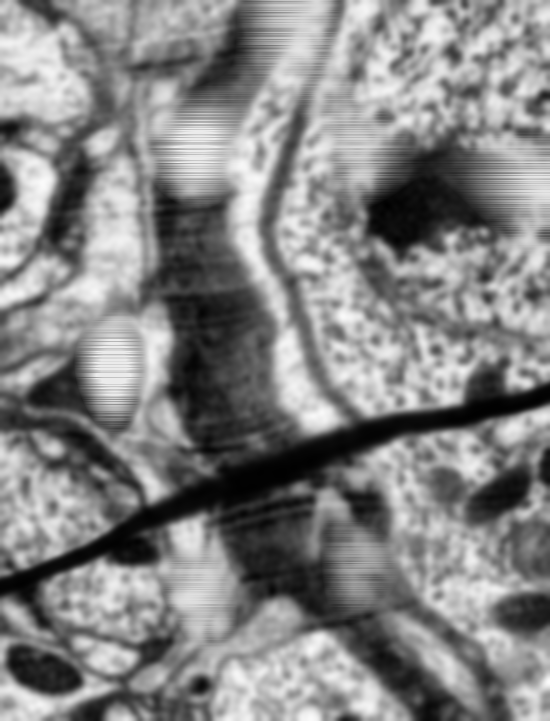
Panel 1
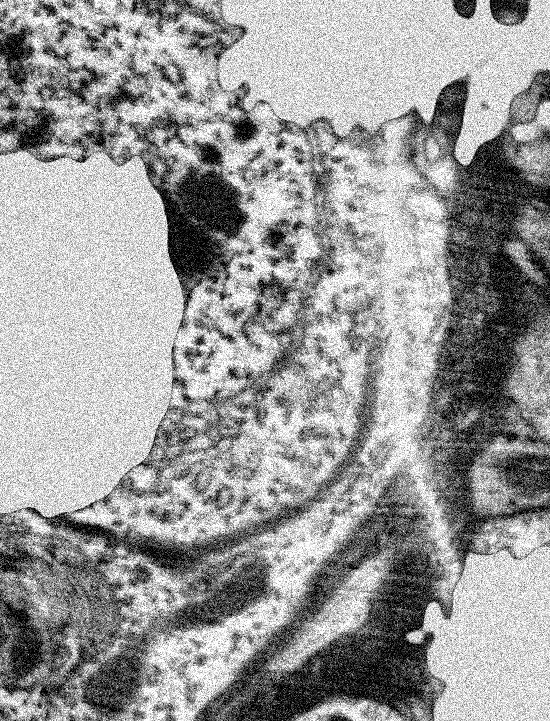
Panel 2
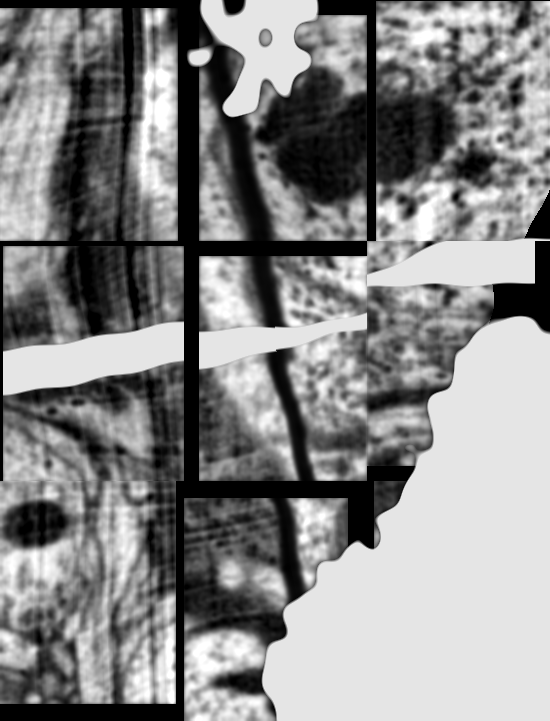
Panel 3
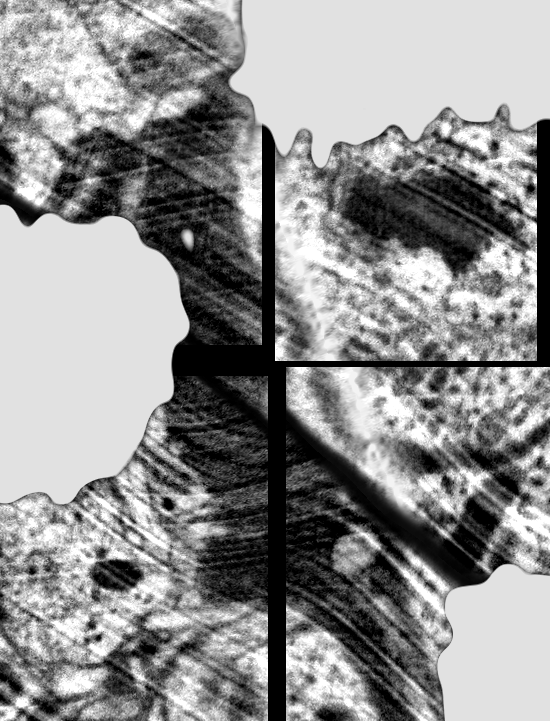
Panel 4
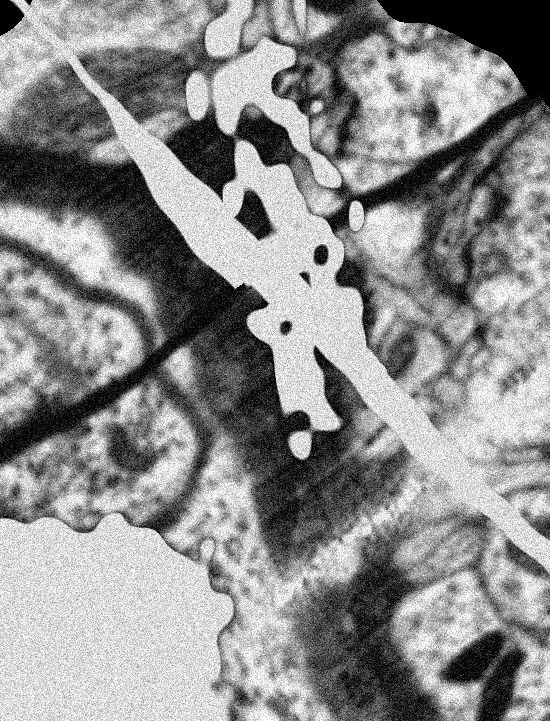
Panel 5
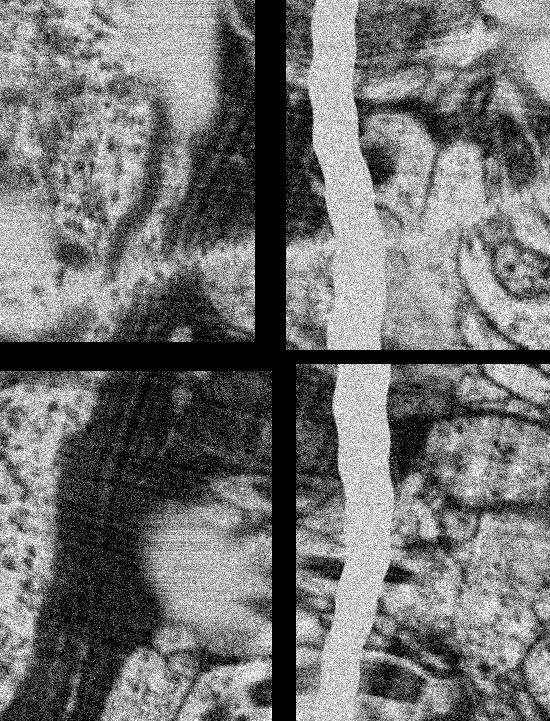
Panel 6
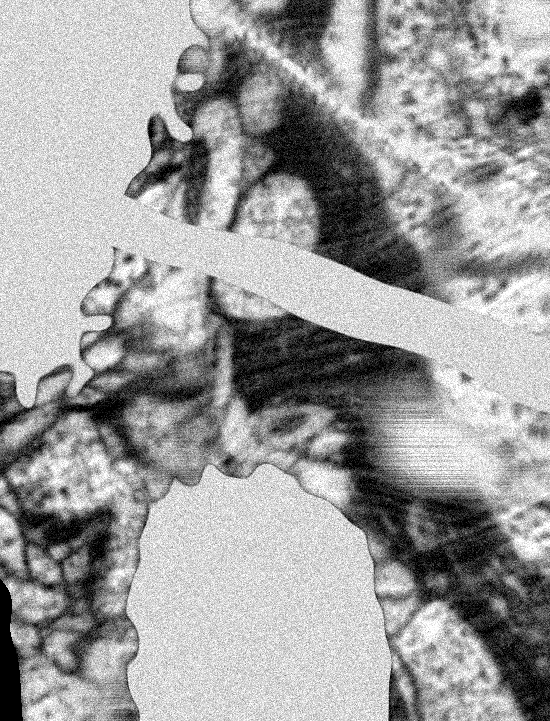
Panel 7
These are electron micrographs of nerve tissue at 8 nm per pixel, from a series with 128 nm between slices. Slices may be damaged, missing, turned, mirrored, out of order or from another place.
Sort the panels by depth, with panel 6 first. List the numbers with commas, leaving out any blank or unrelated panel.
6, 7, 5, 4, 1, 3, 2

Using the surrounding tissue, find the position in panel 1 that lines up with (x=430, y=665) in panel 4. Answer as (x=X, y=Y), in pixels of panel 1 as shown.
(x=462, y=617)

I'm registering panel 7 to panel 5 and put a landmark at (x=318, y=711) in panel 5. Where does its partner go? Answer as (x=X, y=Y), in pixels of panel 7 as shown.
(x=543, y=609)

